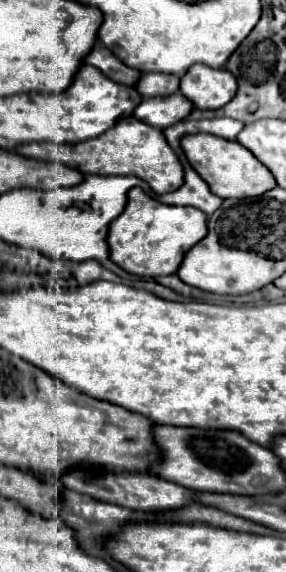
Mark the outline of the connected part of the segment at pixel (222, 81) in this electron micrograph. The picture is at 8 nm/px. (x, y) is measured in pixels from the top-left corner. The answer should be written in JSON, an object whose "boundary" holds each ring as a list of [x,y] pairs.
{"boundary":[[[193,64],[181,78],[181,94],[201,110],[217,110],[225,106],[237,92],[235,76],[227,70],[207,68],[203,64]]]}

